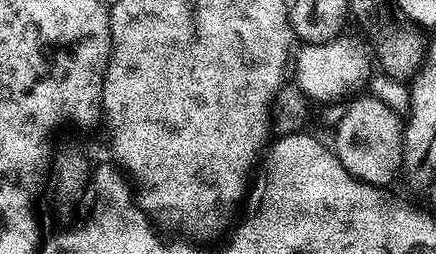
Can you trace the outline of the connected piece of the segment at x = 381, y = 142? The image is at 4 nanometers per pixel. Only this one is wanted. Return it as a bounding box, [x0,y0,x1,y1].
[331,96,403,187]

